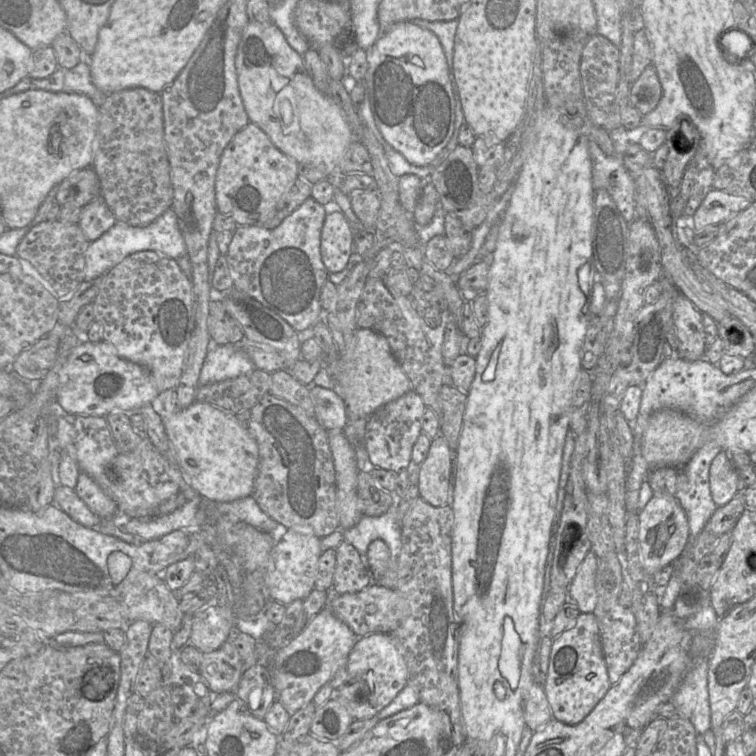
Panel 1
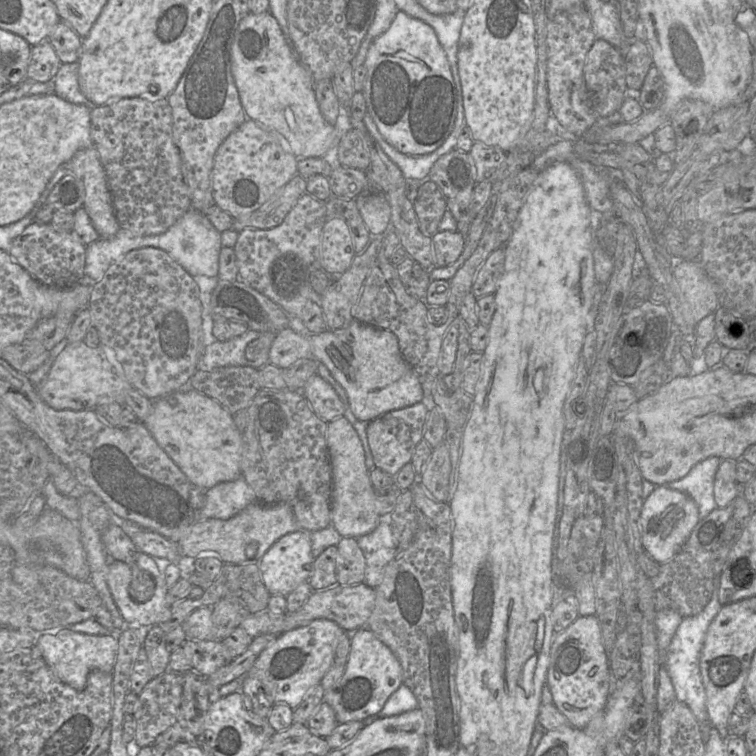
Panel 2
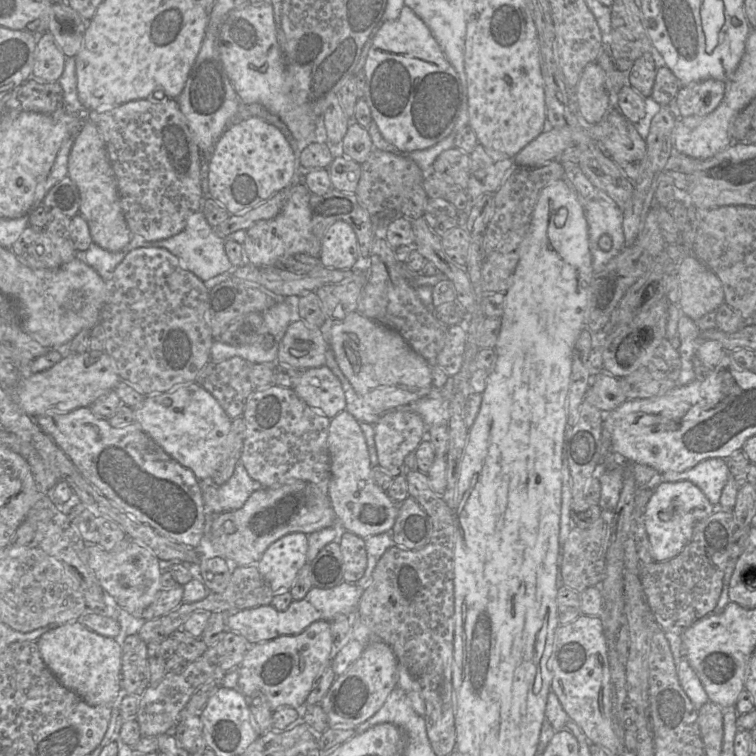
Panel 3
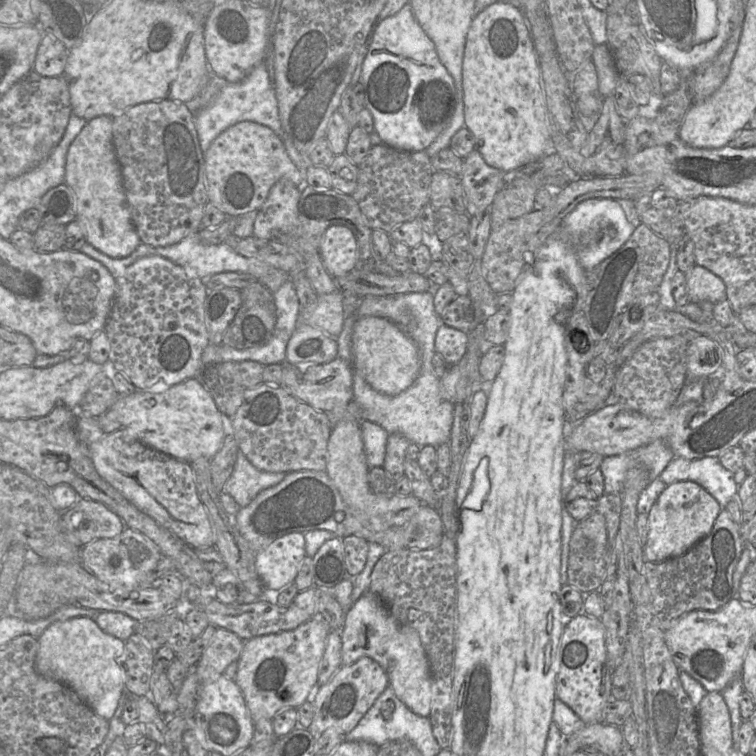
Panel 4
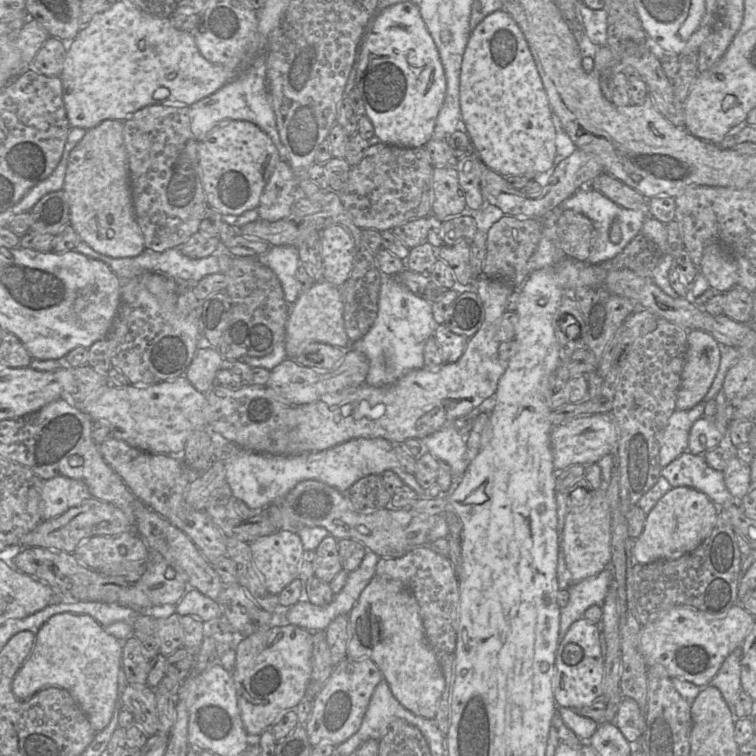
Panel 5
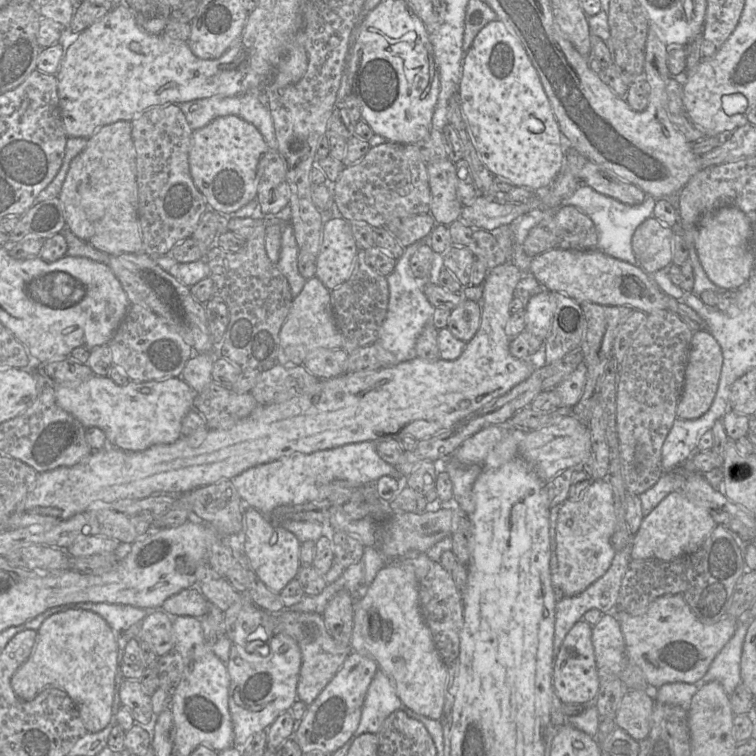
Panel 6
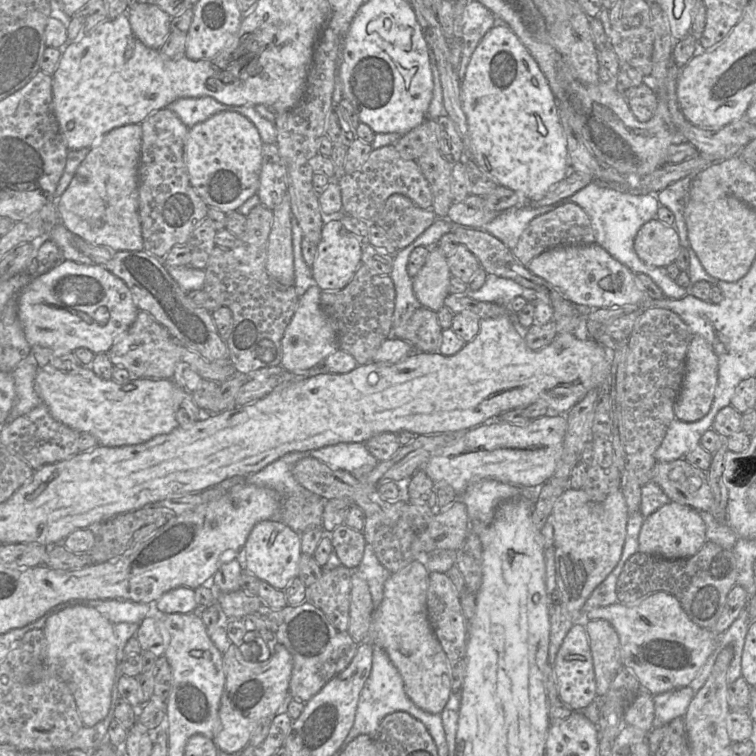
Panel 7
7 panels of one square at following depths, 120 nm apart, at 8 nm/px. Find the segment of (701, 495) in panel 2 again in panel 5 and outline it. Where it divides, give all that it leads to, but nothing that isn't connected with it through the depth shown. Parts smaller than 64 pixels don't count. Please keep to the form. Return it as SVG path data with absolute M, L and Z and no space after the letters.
M689 451L682 453L670 464L662 468L661 476L669 481L672 488L687 486L704 493L718 508L728 507L737 502L726 488L724 473L708 466L702 454L696 455Z

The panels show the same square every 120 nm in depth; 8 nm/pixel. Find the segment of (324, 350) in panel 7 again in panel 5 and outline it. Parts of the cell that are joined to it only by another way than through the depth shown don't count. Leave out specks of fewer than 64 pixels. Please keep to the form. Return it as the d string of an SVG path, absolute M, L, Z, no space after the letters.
M325 280L315 282L307 292L301 293L287 319L284 339L287 358L296 358L305 346L313 342L349 348L350 340L345 331L343 310L339 288Z

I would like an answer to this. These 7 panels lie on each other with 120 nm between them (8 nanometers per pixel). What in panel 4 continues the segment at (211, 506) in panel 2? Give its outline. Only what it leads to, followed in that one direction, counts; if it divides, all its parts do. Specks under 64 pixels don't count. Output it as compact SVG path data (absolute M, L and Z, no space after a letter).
M239 450L234 470L224 485L223 492L229 494L243 508L249 505L262 490L277 485L286 475L287 473L284 472L258 470Z

